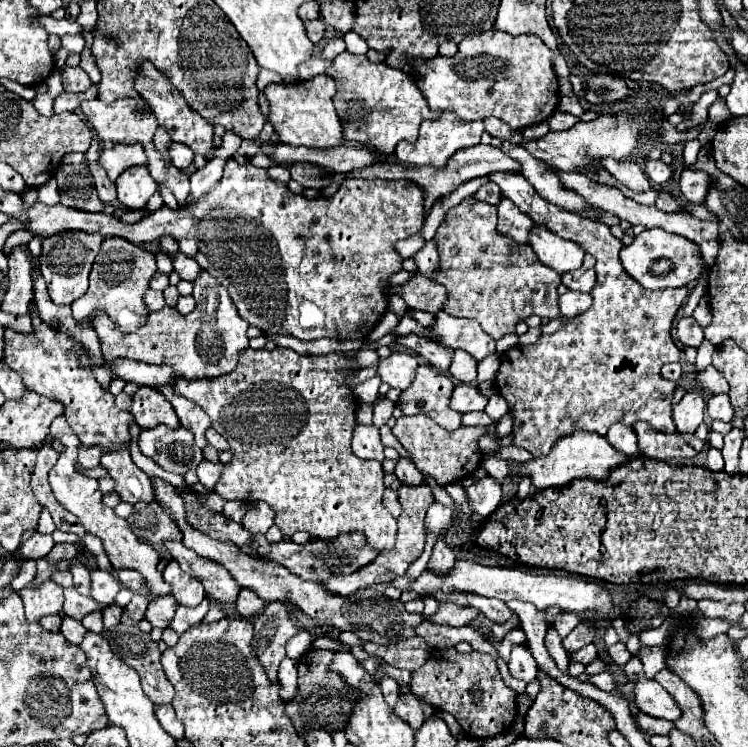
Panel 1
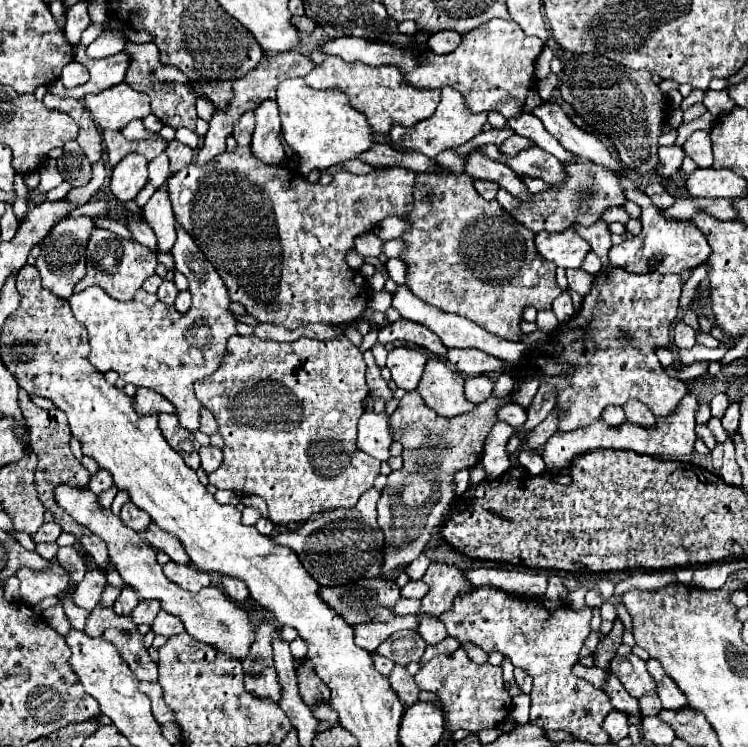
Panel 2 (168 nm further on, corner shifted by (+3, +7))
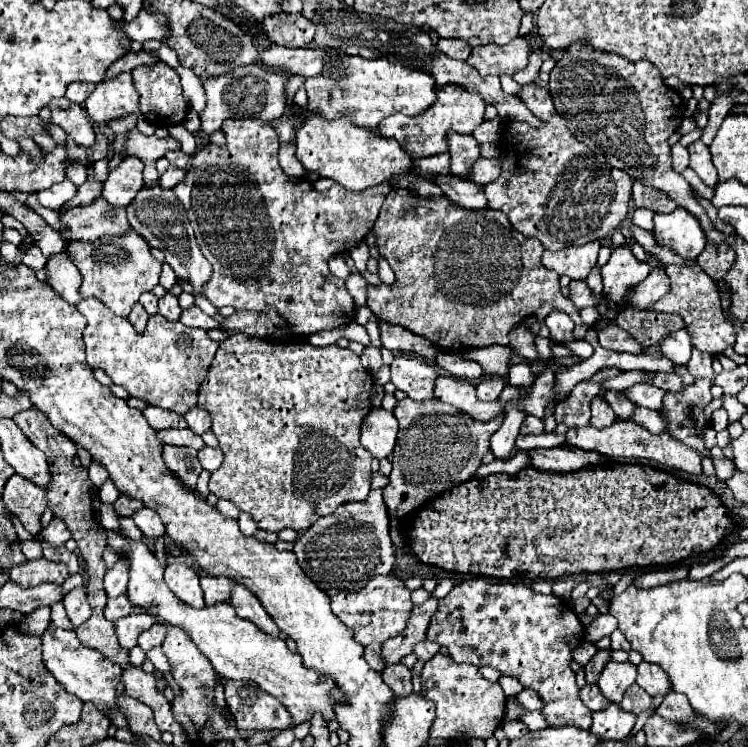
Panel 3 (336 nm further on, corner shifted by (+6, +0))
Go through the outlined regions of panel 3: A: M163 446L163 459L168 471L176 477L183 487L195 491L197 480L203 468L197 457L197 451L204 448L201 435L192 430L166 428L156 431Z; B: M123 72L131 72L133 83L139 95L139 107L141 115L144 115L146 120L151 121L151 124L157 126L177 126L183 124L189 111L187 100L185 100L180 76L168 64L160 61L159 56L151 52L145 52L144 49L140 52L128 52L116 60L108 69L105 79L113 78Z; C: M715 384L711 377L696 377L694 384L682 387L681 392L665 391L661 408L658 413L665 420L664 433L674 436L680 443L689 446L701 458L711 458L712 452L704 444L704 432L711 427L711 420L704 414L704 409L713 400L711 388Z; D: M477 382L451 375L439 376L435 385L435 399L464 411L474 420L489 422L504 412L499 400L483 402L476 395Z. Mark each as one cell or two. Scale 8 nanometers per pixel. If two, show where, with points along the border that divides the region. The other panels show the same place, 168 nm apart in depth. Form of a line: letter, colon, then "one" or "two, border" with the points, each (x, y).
A: two, border (163, 446), (167, 444), (180, 445), (197, 450)
B: two, border (161, 61), (142, 64), (130, 71)
C: one
D: one

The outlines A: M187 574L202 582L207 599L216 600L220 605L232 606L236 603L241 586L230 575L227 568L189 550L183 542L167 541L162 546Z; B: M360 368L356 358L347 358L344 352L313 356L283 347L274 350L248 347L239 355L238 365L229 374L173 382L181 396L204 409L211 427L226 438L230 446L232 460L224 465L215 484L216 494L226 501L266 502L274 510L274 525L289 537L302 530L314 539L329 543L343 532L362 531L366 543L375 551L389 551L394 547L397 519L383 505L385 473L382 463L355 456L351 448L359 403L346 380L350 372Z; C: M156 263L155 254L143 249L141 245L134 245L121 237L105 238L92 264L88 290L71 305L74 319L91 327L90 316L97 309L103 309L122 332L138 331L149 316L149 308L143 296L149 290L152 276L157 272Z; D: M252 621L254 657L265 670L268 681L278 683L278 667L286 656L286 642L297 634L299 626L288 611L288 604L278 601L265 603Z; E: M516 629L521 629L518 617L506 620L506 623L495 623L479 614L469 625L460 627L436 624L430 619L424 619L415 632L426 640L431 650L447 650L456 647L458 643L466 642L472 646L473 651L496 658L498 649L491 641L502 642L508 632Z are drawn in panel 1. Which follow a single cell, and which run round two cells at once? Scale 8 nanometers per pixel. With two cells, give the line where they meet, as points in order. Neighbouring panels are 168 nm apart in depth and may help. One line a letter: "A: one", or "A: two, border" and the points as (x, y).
A: one
B: one
C: one
D: one
E: two, border (468, 625), (480, 633), (491, 640)

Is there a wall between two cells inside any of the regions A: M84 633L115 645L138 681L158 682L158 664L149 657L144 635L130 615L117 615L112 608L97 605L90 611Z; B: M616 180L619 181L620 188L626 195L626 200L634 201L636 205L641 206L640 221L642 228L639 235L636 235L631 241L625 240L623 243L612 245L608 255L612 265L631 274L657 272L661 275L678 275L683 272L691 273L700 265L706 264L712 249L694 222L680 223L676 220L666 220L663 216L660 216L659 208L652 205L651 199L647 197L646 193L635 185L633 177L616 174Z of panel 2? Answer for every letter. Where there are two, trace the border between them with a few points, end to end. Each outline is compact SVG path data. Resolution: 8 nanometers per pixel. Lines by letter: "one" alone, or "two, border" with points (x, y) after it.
A: one
B: one

